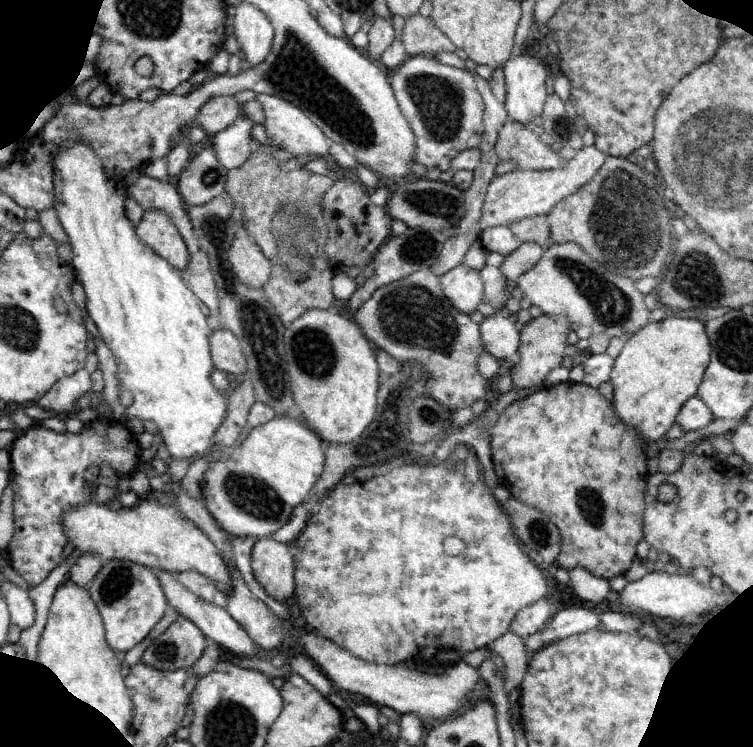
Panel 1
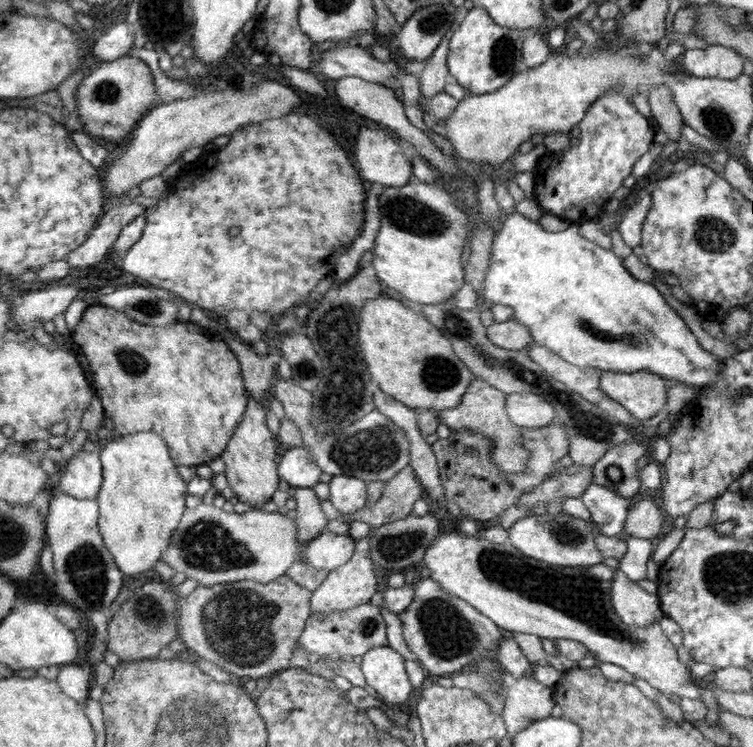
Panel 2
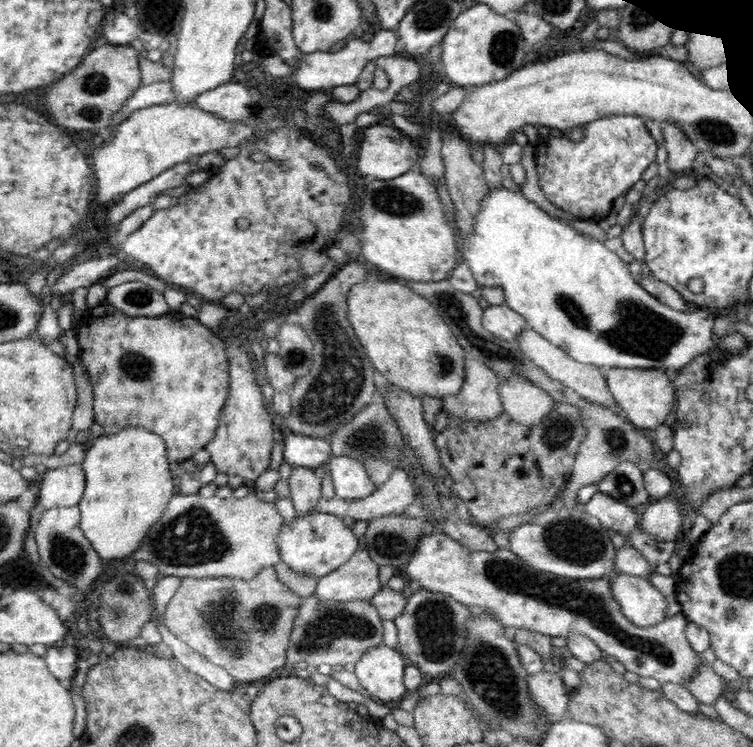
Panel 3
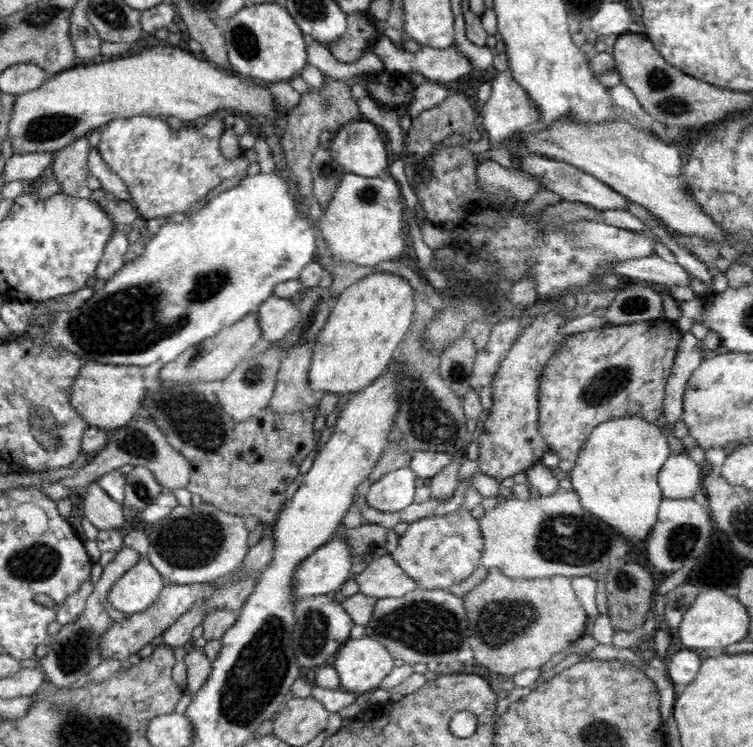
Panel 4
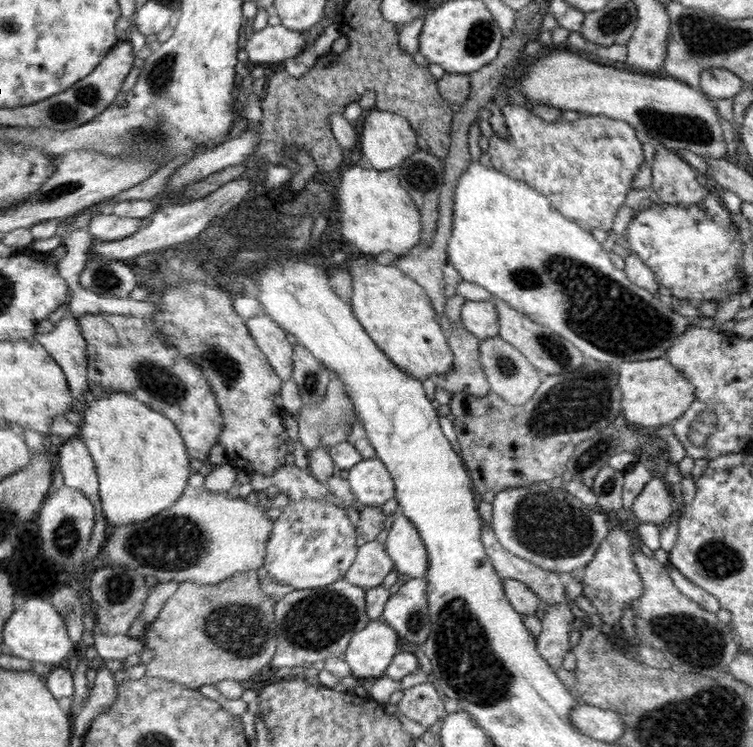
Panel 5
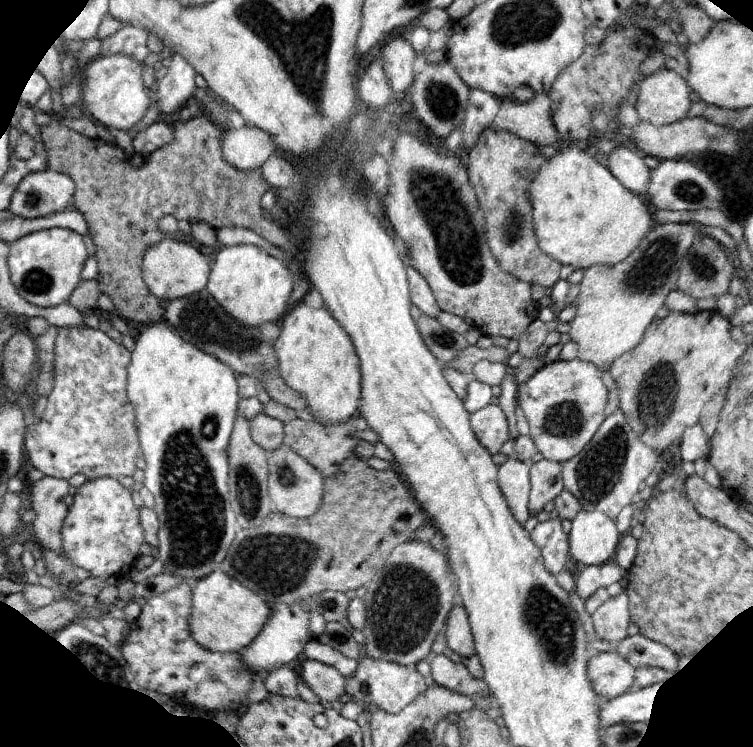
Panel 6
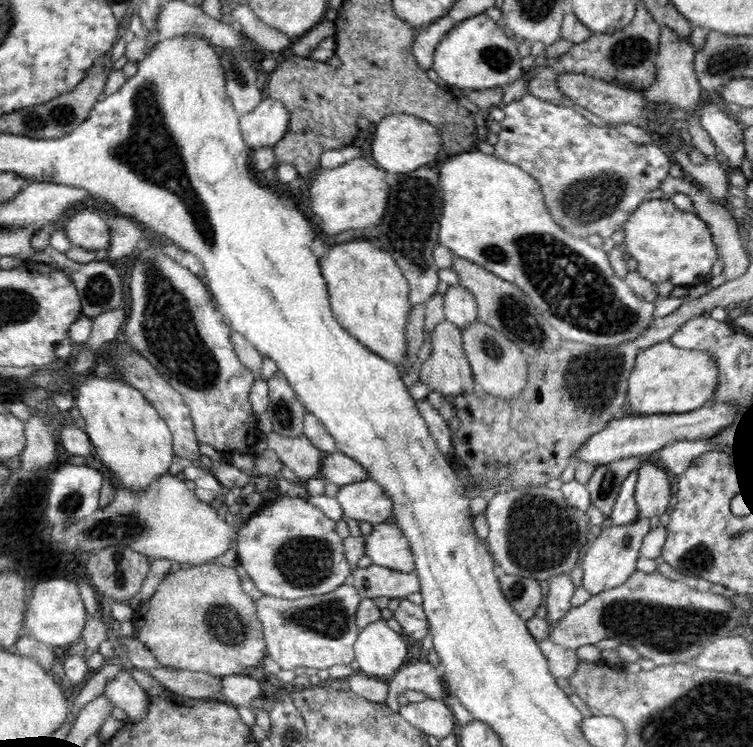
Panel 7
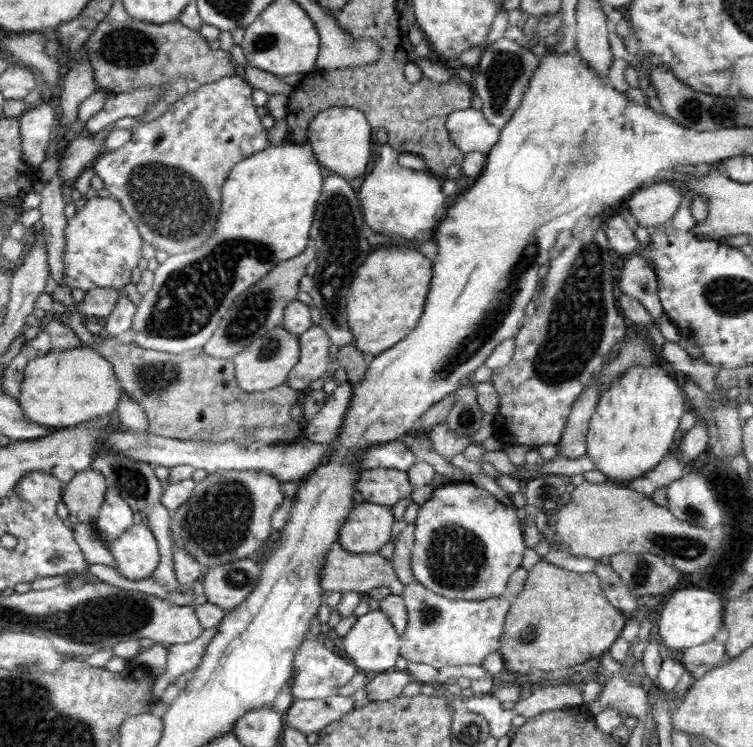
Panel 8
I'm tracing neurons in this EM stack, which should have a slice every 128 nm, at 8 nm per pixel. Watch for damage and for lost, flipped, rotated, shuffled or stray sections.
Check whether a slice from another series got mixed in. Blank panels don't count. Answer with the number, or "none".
none

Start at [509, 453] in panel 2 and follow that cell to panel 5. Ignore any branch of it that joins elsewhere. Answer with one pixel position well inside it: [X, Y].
[466, 376]

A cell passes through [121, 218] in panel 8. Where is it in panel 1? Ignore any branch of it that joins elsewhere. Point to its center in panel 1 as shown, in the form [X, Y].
[18, 344]

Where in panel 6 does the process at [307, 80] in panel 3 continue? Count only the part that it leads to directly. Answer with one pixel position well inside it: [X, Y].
[174, 91]

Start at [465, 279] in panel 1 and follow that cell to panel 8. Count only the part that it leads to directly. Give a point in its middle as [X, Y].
[381, 486]

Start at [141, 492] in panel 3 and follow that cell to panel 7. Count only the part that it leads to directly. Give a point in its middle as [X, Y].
[130, 438]

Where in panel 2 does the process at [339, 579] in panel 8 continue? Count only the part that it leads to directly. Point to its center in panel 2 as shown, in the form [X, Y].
[349, 586]

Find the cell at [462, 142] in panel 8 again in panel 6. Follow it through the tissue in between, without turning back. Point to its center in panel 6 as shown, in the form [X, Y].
[249, 148]

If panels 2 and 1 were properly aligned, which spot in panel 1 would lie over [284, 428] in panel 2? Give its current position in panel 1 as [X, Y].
[485, 379]

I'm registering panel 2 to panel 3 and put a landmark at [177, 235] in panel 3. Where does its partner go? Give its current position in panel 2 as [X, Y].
[177, 240]

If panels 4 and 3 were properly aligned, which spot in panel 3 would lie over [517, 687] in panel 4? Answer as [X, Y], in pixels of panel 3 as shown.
[234, 691]

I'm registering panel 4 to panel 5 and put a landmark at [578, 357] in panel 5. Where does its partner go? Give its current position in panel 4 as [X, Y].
[180, 360]

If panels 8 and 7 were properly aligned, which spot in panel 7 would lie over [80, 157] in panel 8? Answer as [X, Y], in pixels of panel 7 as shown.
[681, 160]

